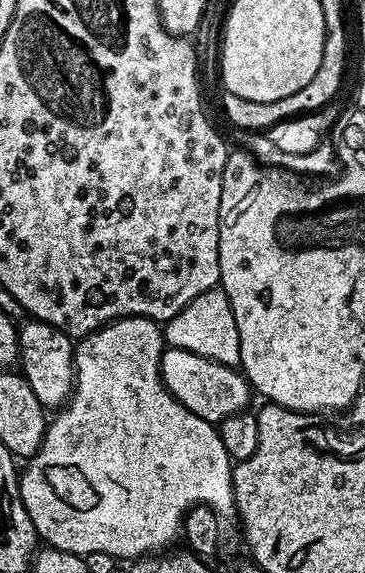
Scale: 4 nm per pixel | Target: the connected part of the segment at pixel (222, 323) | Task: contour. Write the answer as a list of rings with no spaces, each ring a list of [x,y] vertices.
[[[215,288],[196,296],[176,317],[164,326],[164,342],[167,347],[176,350],[196,352],[213,362],[225,366],[241,367],[240,332],[236,332],[236,316],[232,316],[232,304],[220,288]]]

